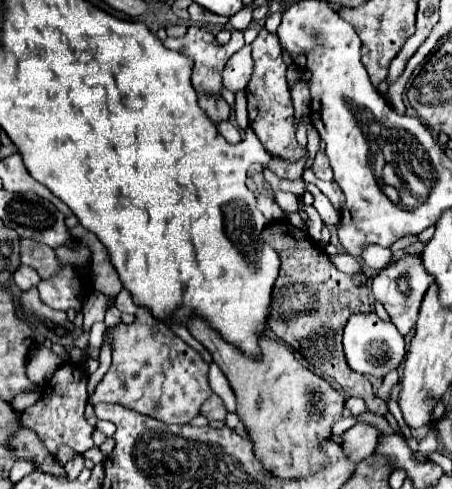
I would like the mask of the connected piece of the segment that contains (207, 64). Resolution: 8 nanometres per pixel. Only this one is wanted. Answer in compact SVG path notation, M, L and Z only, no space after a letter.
M189 27L183 37L167 37L163 41L167 49L179 51L185 57L193 59L193 73L191 83L195 89L205 89L209 93L219 93L221 89L221 71L227 63L227 59L239 51L243 41L243 31L233 31L231 41L225 45L219 45L215 35L201 27Z

